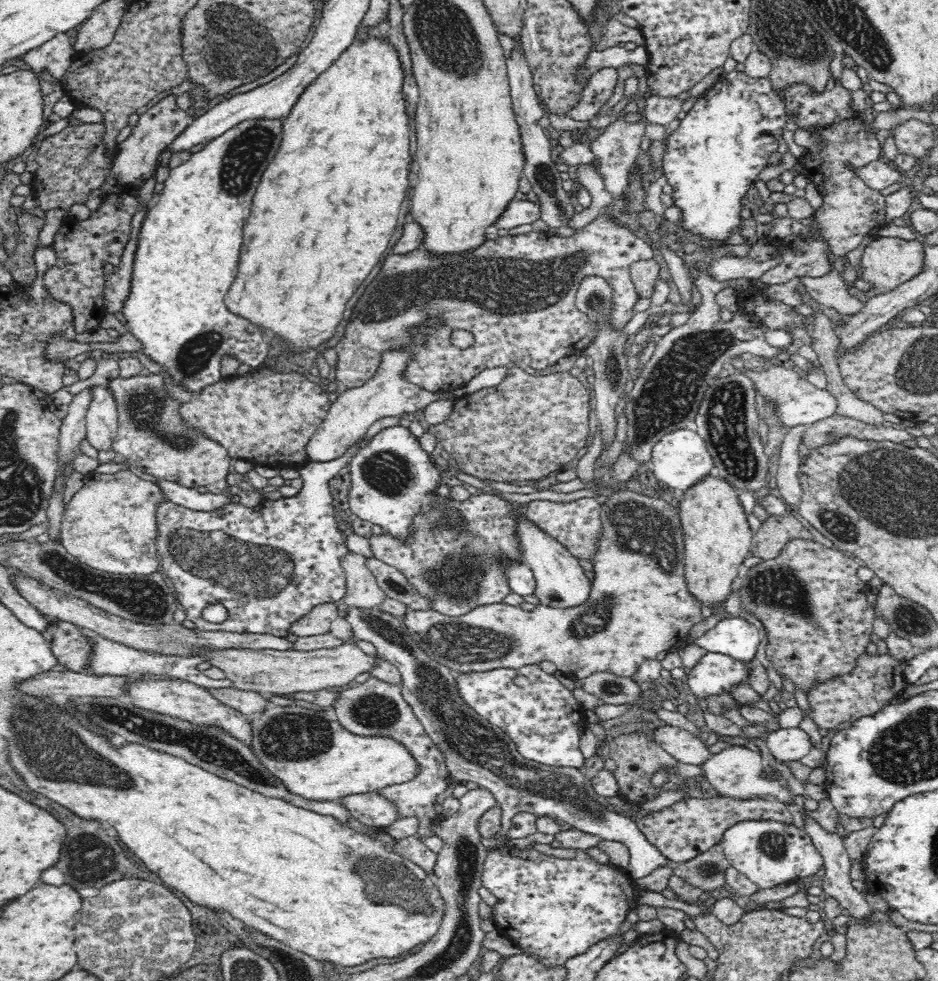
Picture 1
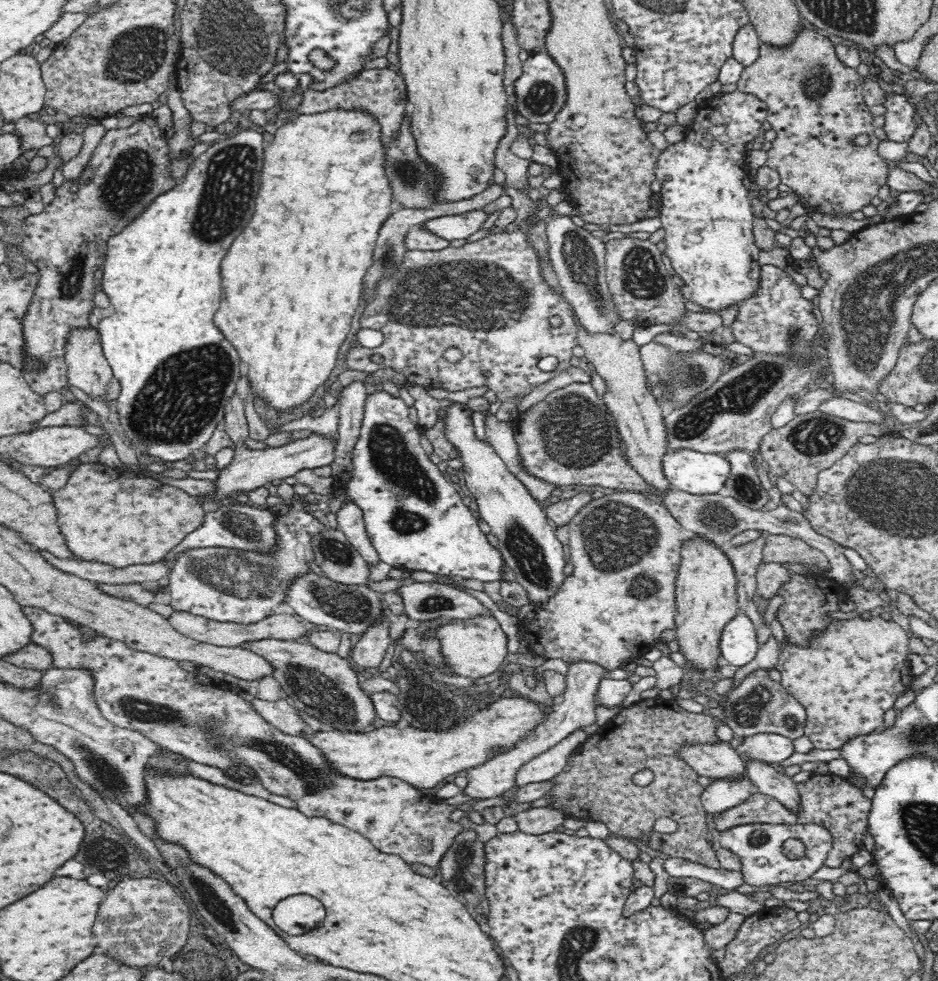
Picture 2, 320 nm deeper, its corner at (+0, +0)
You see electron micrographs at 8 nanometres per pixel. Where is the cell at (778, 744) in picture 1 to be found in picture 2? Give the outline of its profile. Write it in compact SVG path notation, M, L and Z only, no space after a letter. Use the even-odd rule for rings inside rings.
M756 734L744 737L744 742L735 748L740 756L748 757L775 766L794 754L792 741L780 734Z

